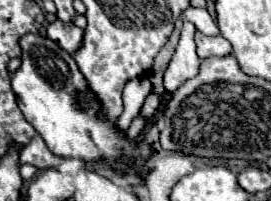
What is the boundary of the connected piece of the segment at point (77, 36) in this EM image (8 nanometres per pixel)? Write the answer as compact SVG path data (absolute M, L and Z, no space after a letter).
M59 18L47 26L47 36L57 42L63 50L73 54L81 46L83 30L77 28L75 24L63 24Z

